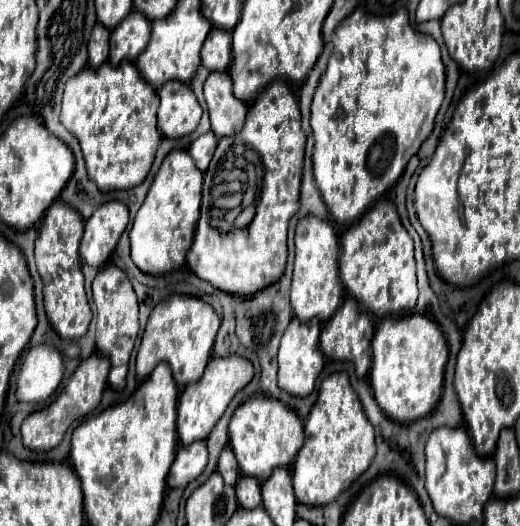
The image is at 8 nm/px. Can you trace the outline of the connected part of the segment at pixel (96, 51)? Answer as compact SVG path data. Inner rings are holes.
M96 24L92 30L92 36L88 40L88 62L92 68L98 68L98 64L106 62L108 38L110 38L110 30L104 28L102 24Z

